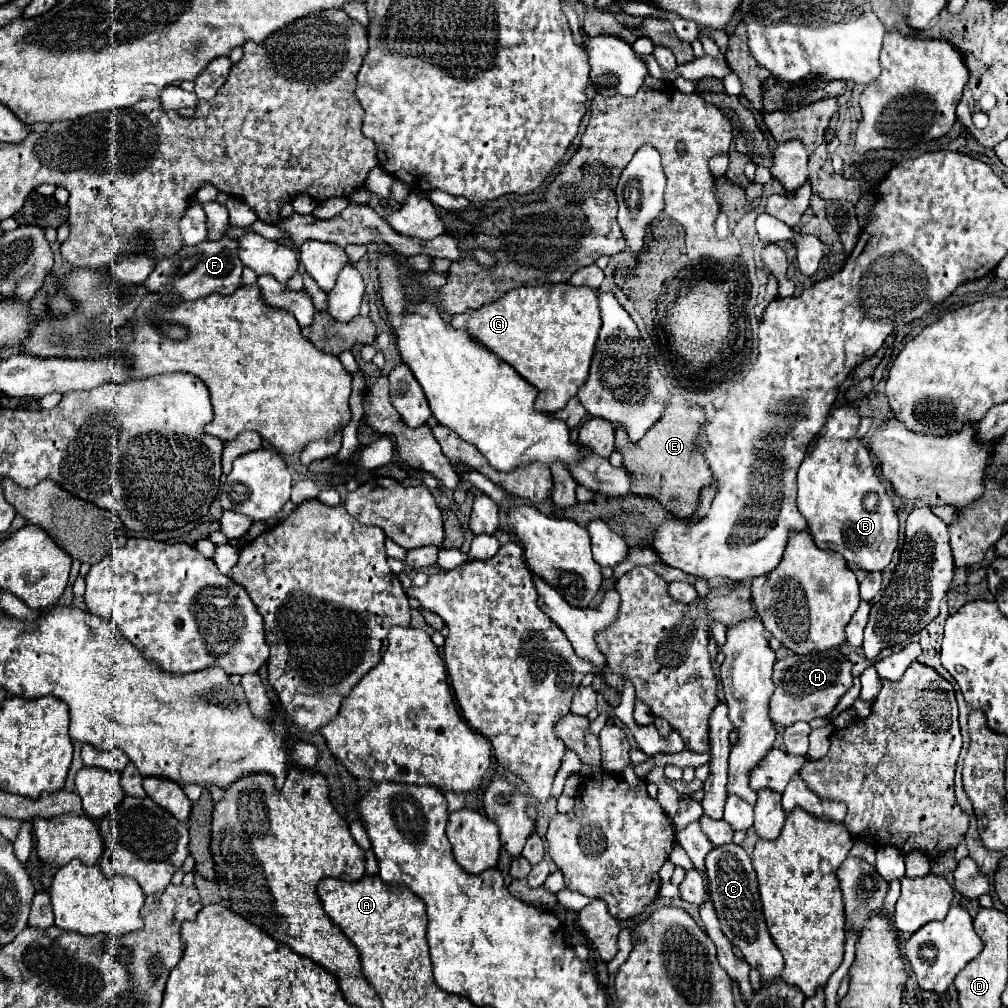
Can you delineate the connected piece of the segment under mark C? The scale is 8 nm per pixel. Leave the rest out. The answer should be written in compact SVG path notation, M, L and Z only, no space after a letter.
M737 844L717 846L705 856L705 874L709 880L711 900L713 900L717 918L721 922L723 934L729 938L729 942L735 948L741 950L743 960L759 972L761 984L771 984L773 980L781 978L783 956L779 948L773 944L771 934L767 932L759 890L757 890L757 876L751 866L749 854Z

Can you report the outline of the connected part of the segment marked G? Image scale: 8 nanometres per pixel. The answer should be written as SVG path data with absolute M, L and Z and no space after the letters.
M549 284L537 288L517 288L513 292L507 292L501 300L487 304L485 308L477 308L461 316L453 316L451 324L455 328L469 330L473 338L481 340L493 354L497 354L501 360L511 364L523 380L527 380L531 386L539 390L535 408L539 412L551 414L565 408L569 398L577 396L579 386L585 384L593 348L601 328L601 314L599 314L597 292L593 288L589 286L577 288L571 284Z

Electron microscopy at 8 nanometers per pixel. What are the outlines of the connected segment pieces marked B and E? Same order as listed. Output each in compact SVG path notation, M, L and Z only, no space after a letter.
M853 404L841 406L833 410L827 418L827 424L823 430L817 434L817 438L811 442L805 460L799 468L799 490L797 490L797 508L799 512L807 518L811 536L815 544L823 550L833 550L841 554L849 564L863 568L863 570L885 570L897 550L897 540L899 540L899 518L895 504L891 496L887 494L885 484L879 480L873 460L871 460L871 450L867 444L857 436L859 430L859 414Z
M671 406L671 412L665 412L663 418L637 444L629 442L629 438L625 436L625 428L617 428L615 430L615 450L619 448L619 454L623 456L623 468L633 478L631 492L635 492L637 496L655 498L657 502L661 502L661 506L669 514L673 512L673 516L677 516L677 518L691 518L697 512L701 490L705 486L713 484L713 474L711 474L709 466L705 464L703 454L697 448L697 436L707 422L709 420L707 420L703 408L673 408Z

